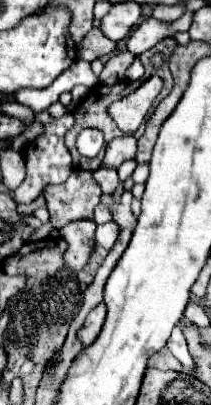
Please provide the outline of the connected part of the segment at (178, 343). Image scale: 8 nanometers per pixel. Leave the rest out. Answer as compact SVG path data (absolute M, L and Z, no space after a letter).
M179 327L173 329L173 333L171 333L169 341L167 341L167 347L169 347L169 351L183 363L185 371L189 371L189 373L193 375L195 363L193 363L193 357L189 355L189 349L187 349L187 343L185 343L185 337L183 337L183 331L181 331Z

